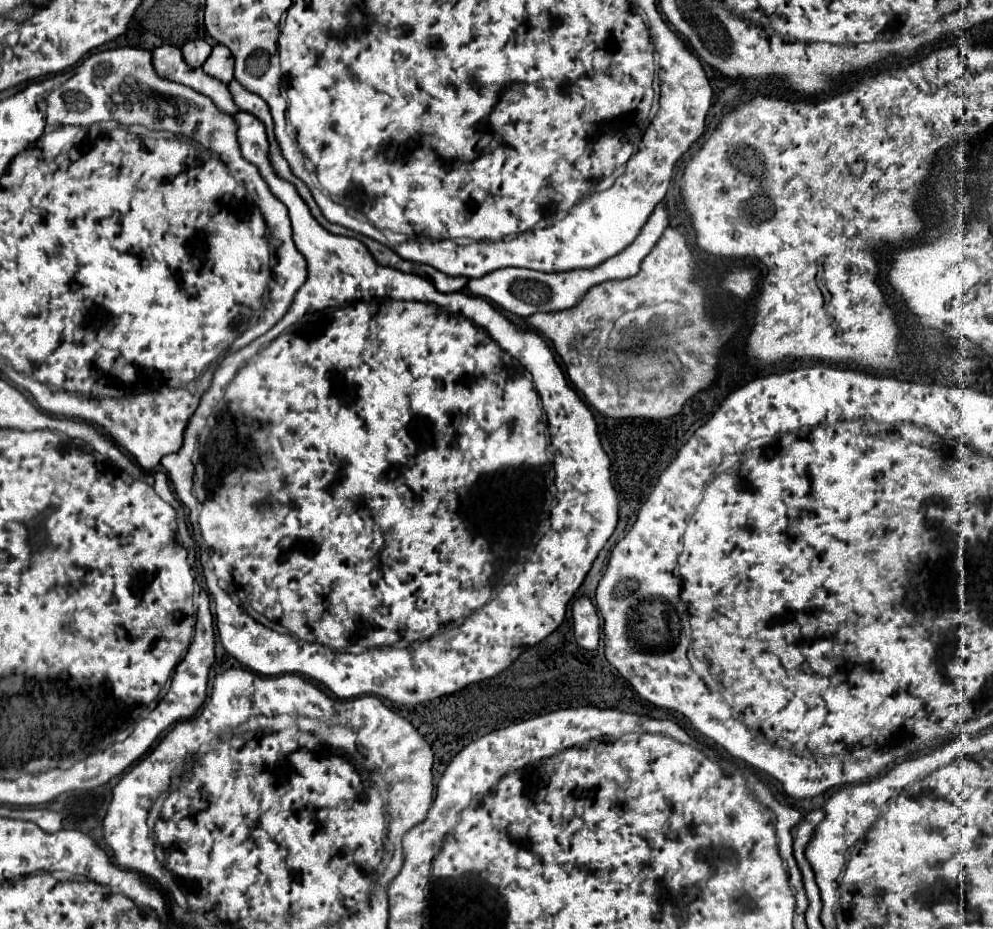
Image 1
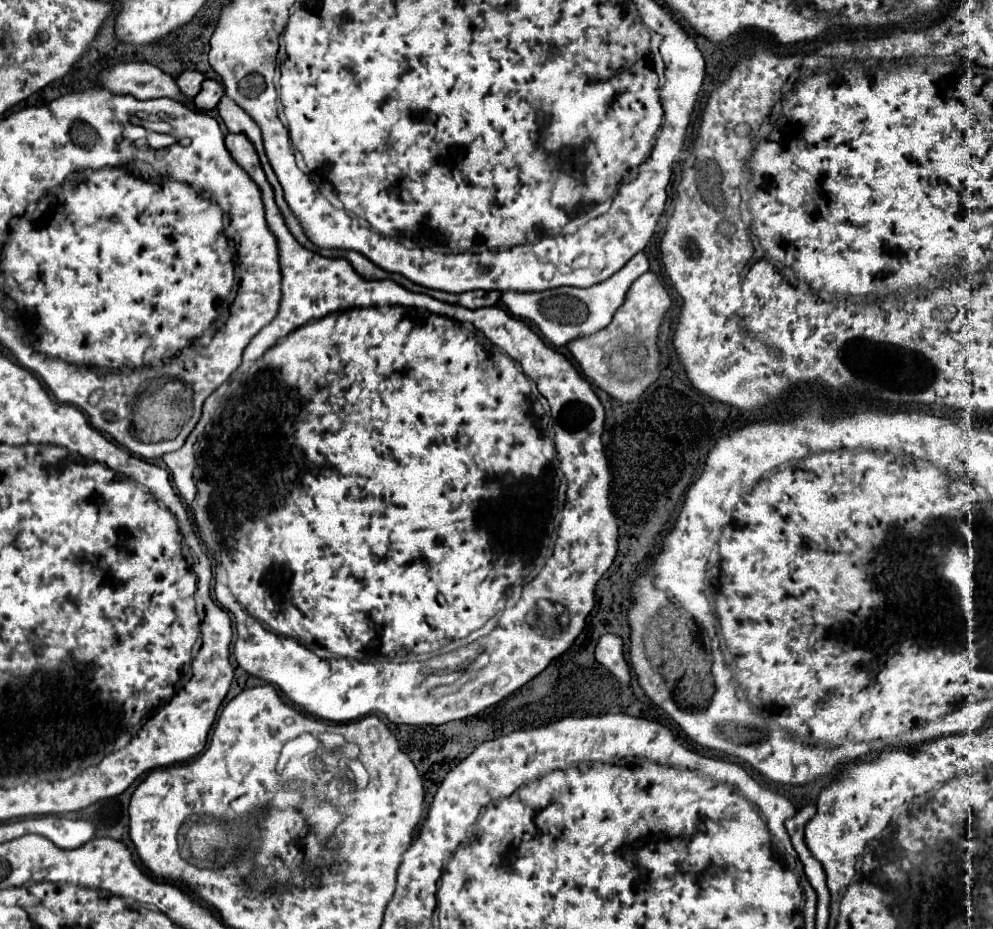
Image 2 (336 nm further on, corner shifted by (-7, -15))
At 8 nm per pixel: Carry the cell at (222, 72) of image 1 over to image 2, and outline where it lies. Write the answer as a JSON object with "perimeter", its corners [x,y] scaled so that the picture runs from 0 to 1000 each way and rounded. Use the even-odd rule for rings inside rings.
{"perimeter":[[[205,86],[203,97],[195,105],[195,112],[201,118],[213,118],[213,116],[220,114],[220,110],[222,110],[224,103],[226,103],[226,93],[222,88],[218,88],[218,86]]]}

